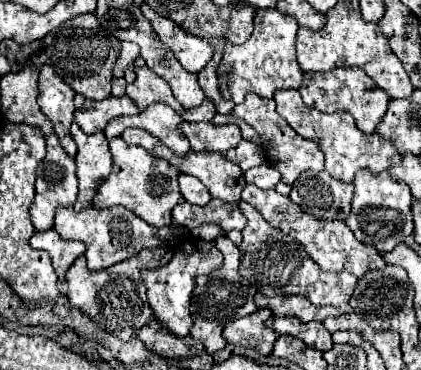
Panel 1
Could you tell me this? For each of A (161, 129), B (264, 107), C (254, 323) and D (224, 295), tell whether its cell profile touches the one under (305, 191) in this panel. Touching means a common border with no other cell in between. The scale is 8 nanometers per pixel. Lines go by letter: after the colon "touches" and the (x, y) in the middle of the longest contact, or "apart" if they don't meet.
A: apart
B: touches (305, 171)
C: apart
D: apart

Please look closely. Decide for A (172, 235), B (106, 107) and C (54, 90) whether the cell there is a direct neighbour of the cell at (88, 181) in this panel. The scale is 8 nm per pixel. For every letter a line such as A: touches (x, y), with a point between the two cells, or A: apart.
A: touches (80, 210)
B: touches (86, 132)
C: touches (73, 139)

